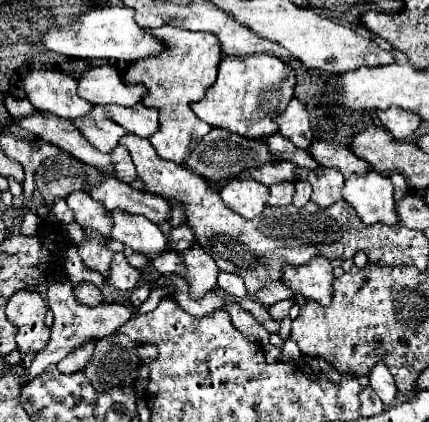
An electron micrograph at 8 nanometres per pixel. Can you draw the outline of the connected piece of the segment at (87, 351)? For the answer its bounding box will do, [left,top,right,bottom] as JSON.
[57,341,95,373]

